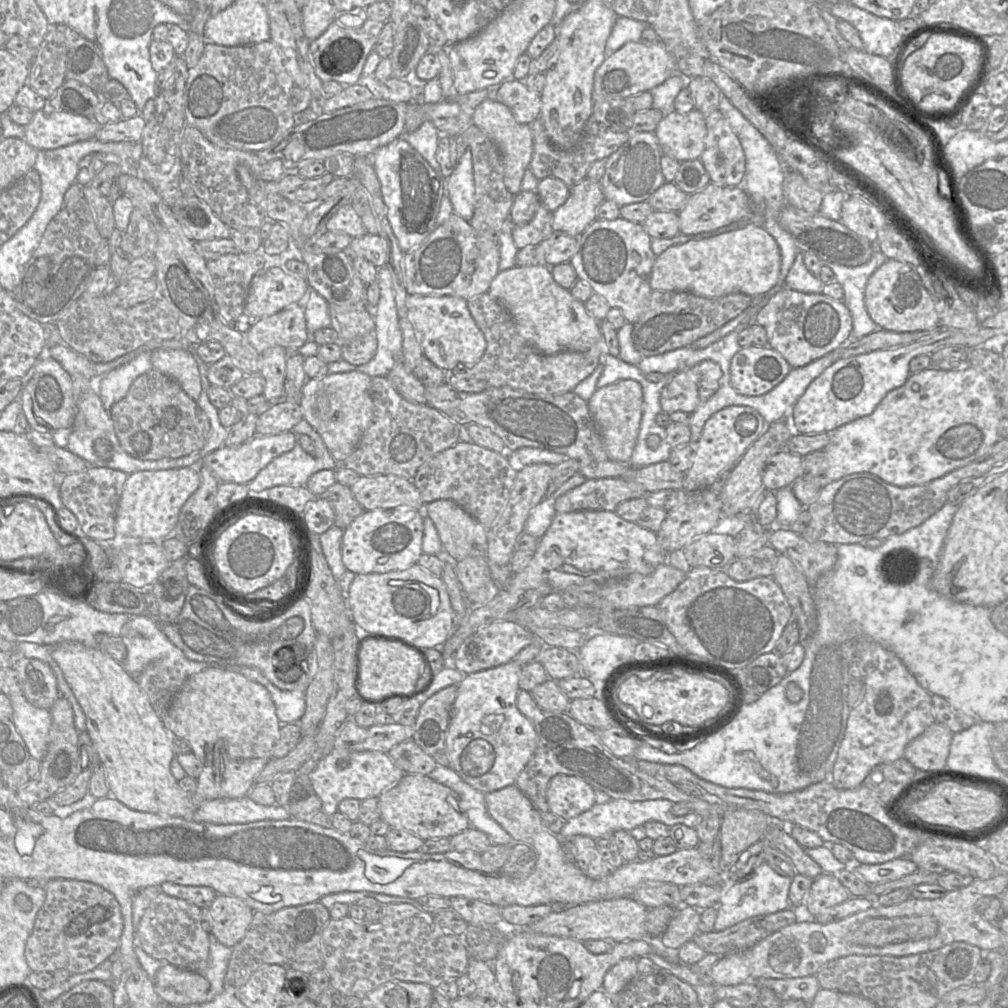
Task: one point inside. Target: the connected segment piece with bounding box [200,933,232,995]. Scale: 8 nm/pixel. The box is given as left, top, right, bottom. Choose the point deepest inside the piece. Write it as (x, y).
(219, 955)

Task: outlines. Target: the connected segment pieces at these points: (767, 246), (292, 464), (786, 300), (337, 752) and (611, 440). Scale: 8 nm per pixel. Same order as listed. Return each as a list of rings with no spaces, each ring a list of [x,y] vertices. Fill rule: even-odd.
[[[761,224],[673,245],[656,256],[649,283],[653,291],[685,291],[705,298],[743,293],[759,298],[779,278],[781,253],[776,240]]]
[[[301,420],[297,423],[292,431],[296,435],[307,435],[315,444],[315,449],[312,455],[306,453],[297,443],[289,452],[283,453],[274,458],[266,467],[264,467],[254,479],[247,483],[250,492],[259,492],[269,489],[274,486],[305,486],[308,479],[320,470],[336,469],[336,460],[328,451],[322,437],[317,431],[306,421]]]
[[[783,287],[772,296],[755,316],[755,323],[764,327],[768,346],[779,352],[792,368],[803,367],[839,348],[852,338],[853,322],[843,301],[824,294],[808,294]]]
[[[334,747],[319,761],[310,774],[310,782],[322,803],[321,811],[328,816],[337,812],[338,804],[346,798],[360,801],[378,797],[381,793],[397,785],[405,772],[394,763],[387,753],[379,751],[352,751]]]
[[[619,380],[613,384],[597,388],[587,404],[608,456],[612,460],[629,463],[642,419],[642,386],[635,380]]]

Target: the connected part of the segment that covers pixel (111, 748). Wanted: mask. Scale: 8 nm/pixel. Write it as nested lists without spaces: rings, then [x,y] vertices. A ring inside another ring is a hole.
[[[61,642],[52,651],[52,657],[63,671],[66,681],[68,682],[74,696],[76,697],[85,714],[86,732],[91,740],[91,743],[94,746],[99,761],[104,767],[106,780],[110,789],[110,795],[132,810],[168,817],[181,817],[185,819],[191,819],[192,815],[206,800],[221,798],[235,799],[247,795],[255,785],[255,779],[258,774],[271,760],[272,750],[275,743],[279,739],[280,728],[282,724],[278,720],[275,705],[267,689],[259,683],[254,682],[239,673],[235,673],[224,668],[207,668],[197,674],[192,675],[185,681],[179,691],[175,694],[165,714],[160,717],[153,710],[147,695],[139,687],[136,679],[132,675],[127,673],[119,662],[104,654],[100,650],[87,647],[79,642]],[[173,737],[182,738],[189,742],[192,753],[201,762],[202,771],[200,776],[196,779],[197,789],[193,795],[187,795],[179,787],[178,781],[174,778],[170,771],[171,760],[175,757],[172,749]]]

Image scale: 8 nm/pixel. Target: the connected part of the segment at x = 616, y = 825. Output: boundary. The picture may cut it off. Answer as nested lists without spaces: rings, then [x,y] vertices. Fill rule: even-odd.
[[[611,799],[603,804],[595,803],[589,810],[565,821],[559,837],[561,840],[565,840],[577,835],[582,835],[596,840],[602,837],[610,837],[614,832],[619,830],[630,831],[633,828],[642,826],[649,821],[662,822],[669,827],[676,824],[683,824],[693,829],[695,829],[702,822],[703,817],[695,812],[691,812],[684,816],[674,816],[670,811],[673,804],[674,803],[672,801],[667,799],[644,801]]]

